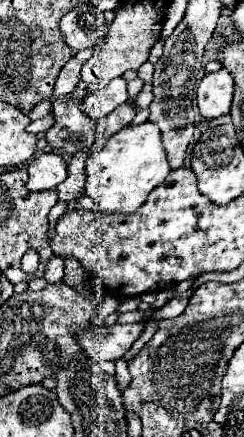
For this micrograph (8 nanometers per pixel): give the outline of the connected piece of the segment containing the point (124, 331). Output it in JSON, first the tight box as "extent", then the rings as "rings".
{"extent":[77,324,143,362],"rings":[[[113,324],[113,326],[87,326],[77,332],[77,344],[97,362],[121,358],[133,342],[139,338],[143,326],[135,324]]]}

